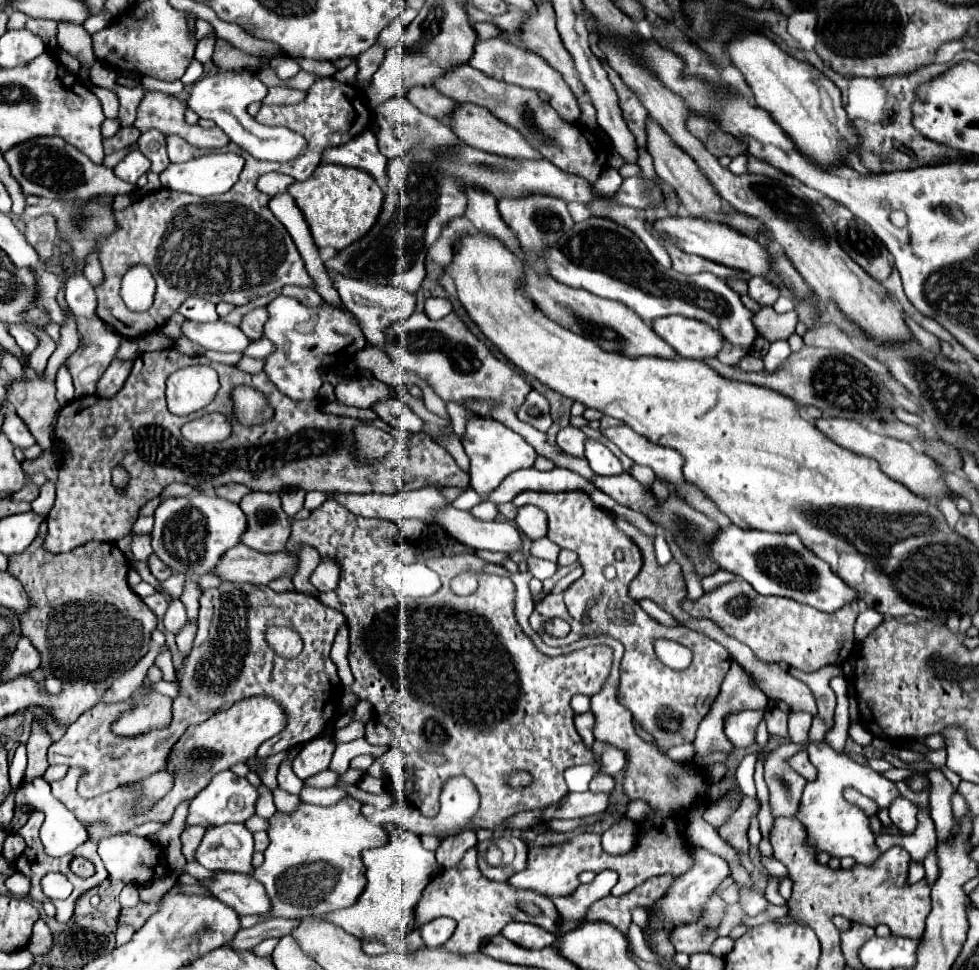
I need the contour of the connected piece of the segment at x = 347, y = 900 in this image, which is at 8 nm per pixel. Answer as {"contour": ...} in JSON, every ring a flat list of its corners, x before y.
{"contour":[[346,795,340,799,340,803,334,803,332,807,320,807,310,803,300,803,296,811,282,813,276,811,268,819,268,837,270,845,264,851,264,863,254,869,254,877,264,885,266,895,270,899,272,909,264,919,272,917,306,917,306,915,322,915,328,911,344,909,356,903,360,893,364,891,366,877,364,877,364,863,360,853,364,849,380,847,386,843,386,831,378,825,372,825,362,813,362,803,354,797]]}

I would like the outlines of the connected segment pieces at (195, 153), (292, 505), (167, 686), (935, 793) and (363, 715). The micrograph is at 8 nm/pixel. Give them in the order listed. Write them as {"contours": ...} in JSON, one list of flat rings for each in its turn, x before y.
{"contours":[[[170,135,170,137,166,137,166,143,168,143,168,156,172,163,174,163,174,161,188,161,206,153,204,149,198,149,198,147,186,143,182,137]],[[300,489,280,491,282,507,284,507,284,511,286,511,290,517,294,517,294,515,304,507,304,495,306,495,306,491,300,491]],[[166,681,155,683,155,685,153,685,153,689,155,689,155,691,158,691,158,689,160,689,160,693,168,695,170,699,176,699,176,697,178,697,178,691,180,691,180,687,178,687,176,683,166,683]],[[934,769,928,773,928,779,934,781,930,785,930,815,936,823,936,833,938,833,938,841,946,841,952,837,954,831,954,815,952,815,952,795,954,795,954,787,952,783,938,783,944,781,942,771]],[[359,701,354,707,353,720,368,722,373,717,374,709,373,706,367,701]]]}

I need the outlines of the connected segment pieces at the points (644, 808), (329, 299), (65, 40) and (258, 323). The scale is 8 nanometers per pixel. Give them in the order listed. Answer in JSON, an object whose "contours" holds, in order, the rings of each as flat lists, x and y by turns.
{"contours":[[[630,801,627,806,626,816,635,823,640,823,651,812,651,807,643,801]],[[282,193,282,195,276,195,270,199,268,203,270,211,274,213,274,217,288,229,288,233,292,235,304,263,306,263,306,269,310,273,310,277,314,279,316,283,316,291,320,293,320,297,326,301,326,303,332,303,332,305,340,305,340,297,336,295,334,287,332,287,332,281,330,281,330,275,324,267,324,261,320,259,320,253,318,253,318,247,310,235,310,229,308,229,308,223,302,215,302,211,296,207,294,199,288,195,288,193]],[[60,23,58,25,58,47,74,55,86,67,92,67,96,61,96,55,92,51,92,39,82,25]],[[256,307,252,311,248,311,248,315,244,315,244,319,240,321,240,329,244,333,248,333,248,339,260,339,262,337,262,329,264,329,264,323,268,319,268,311,266,307]]]}

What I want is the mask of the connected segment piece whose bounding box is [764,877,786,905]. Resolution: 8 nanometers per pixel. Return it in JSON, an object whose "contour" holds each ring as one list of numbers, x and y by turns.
{"contour":[[770,877,768,879,768,887,766,887,766,899,769,903,774,905,786,905,786,899,782,899,780,895,778,895,778,879,776,877]]}

